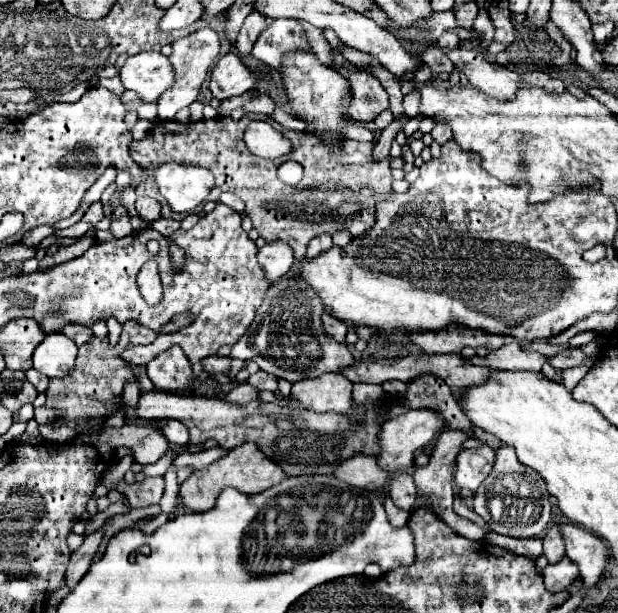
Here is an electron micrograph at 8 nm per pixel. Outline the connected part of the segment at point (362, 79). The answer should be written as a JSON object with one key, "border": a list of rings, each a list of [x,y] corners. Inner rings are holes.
{"border":[[[331,49],[331,57],[335,61],[341,61],[341,67],[337,71],[349,81],[353,91],[353,103],[347,111],[351,119],[373,121],[381,111],[389,109],[387,91],[367,67],[357,67],[349,61],[343,65],[343,53],[339,49]]]}

